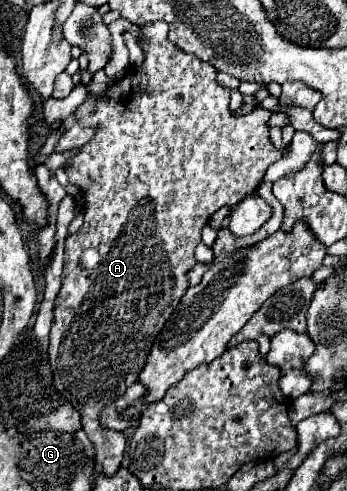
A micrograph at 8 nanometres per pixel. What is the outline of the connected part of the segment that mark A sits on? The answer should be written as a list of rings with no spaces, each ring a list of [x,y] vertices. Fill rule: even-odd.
[[[163,21],[143,25],[141,33],[143,33],[143,39],[139,41],[139,45],[145,51],[143,65],[135,73],[129,73],[121,81],[115,81],[113,89],[109,89],[103,97],[89,97],[75,113],[77,119],[79,119],[79,125],[97,125],[99,131],[87,145],[83,145],[81,153],[71,159],[71,167],[67,169],[69,181],[79,185],[81,191],[83,191],[83,197],[85,197],[85,223],[83,223],[79,233],[69,235],[67,241],[65,241],[63,285],[61,285],[61,291],[59,291],[57,299],[55,299],[55,321],[53,321],[51,339],[49,339],[49,363],[51,363],[51,369],[53,369],[55,387],[83,415],[83,419],[81,419],[83,431],[93,441],[97,467],[105,475],[115,475],[117,469],[121,467],[123,451],[125,451],[125,437],[119,431],[111,431],[111,429],[105,429],[105,427],[99,425],[101,407],[113,403],[113,399],[119,399],[125,393],[125,389],[137,381],[137,375],[141,373],[141,367],[145,365],[145,359],[147,359],[147,355],[151,351],[151,345],[155,343],[155,339],[157,339],[159,331],[163,329],[165,321],[175,311],[175,307],[179,305],[183,293],[189,287],[187,273],[197,263],[195,257],[193,257],[193,251],[201,243],[201,229],[207,225],[209,217],[217,209],[221,209],[223,205],[233,207],[241,199],[245,199],[245,195],[251,195],[259,187],[259,183],[261,183],[265,171],[269,169],[269,165],[281,159],[281,151],[277,151],[273,147],[271,139],[269,139],[269,125],[267,125],[269,115],[271,115],[269,111],[263,111],[263,107],[255,107],[249,115],[233,117],[231,111],[229,111],[229,89],[217,85],[217,81],[215,81],[217,69],[213,65],[209,65],[209,63],[197,59],[195,55],[181,51],[177,45],[173,45],[167,39],[167,23],[163,23]]]

